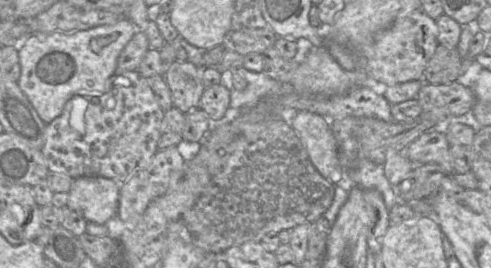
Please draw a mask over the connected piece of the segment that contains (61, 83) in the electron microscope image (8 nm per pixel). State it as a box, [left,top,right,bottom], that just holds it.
[17,18,138,125]

